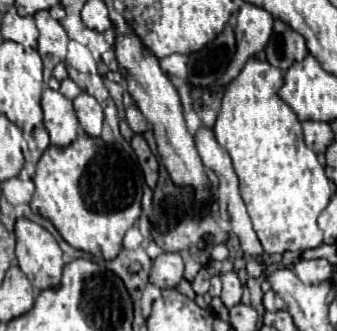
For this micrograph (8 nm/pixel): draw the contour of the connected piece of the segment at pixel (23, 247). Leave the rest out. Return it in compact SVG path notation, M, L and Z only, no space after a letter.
M30 219L16 221L16 259L30 283L42 291L56 287L62 277L62 249L52 233Z

